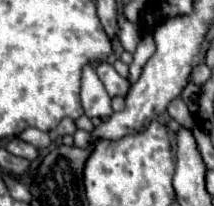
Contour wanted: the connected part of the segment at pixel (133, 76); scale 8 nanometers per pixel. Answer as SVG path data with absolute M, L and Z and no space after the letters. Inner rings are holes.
M152 35L150 37L144 37L140 43L138 43L138 49L136 49L136 53L134 53L134 61L132 61L132 65L130 65L130 83L136 83L138 81L138 77L140 77L140 73L142 73L142 69L144 69L144 65L146 65L146 61L148 61L148 57L154 53L154 41L152 41Z

